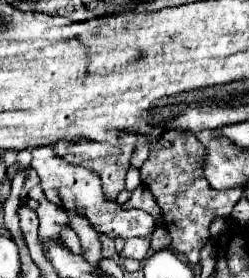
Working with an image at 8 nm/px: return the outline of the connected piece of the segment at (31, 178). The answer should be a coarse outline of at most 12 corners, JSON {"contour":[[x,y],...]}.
{"contour":[[35,170],[27,171],[19,206],[26,205],[29,191],[40,179]]}

